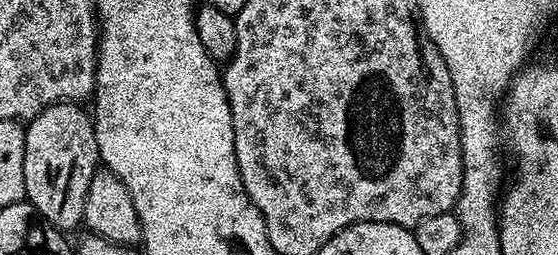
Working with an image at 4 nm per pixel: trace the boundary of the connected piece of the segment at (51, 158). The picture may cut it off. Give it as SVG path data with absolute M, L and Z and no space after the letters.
M79 102L55 103L42 113L38 113L27 124L24 133L24 172L26 173L26 189L24 190L27 202L36 210L37 216L43 222L56 227L62 233L69 233L84 221L86 209L86 189L90 189L90 181L98 169L100 154L96 130L92 124L92 115L84 112Z

